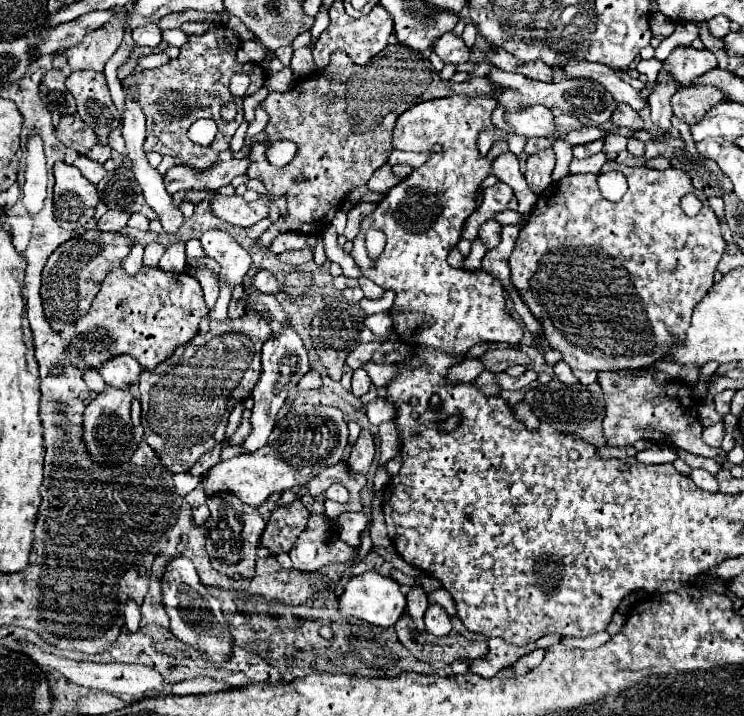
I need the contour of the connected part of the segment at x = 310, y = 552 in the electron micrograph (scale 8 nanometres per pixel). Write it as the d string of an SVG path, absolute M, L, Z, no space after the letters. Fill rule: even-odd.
M311 515L307 529L289 551L293 567L303 571L319 571L333 561L347 563L353 561L355 555L357 551L337 539L337 535L331 531L331 519L325 515Z

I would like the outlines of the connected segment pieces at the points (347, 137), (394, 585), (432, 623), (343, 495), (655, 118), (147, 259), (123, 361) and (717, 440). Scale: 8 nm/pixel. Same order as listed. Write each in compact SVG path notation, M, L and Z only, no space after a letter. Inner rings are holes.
M399 43L383 49L363 67L351 63L347 53L335 51L327 71L327 75L315 73L305 81L295 83L287 93L269 93L263 101L263 109L271 117L265 127L269 139L289 139L297 143L297 155L291 163L273 167L265 159L269 143L255 145L251 149L249 177L263 181L271 195L287 197L287 215L261 235L261 247L267 247L279 233L285 231L323 233L323 227L331 225L343 197L355 187L365 185L371 175L387 163L393 151L391 139L395 121L415 103L459 93L467 97L495 99L495 87L491 87L487 77L473 77L463 83L441 81L429 59ZM299 175L305 175L307 179L297 183Z
M367 571L349 579L349 583L343 589L343 595L339 597L339 611L347 619L355 617L375 627L393 627L395 621L405 613L405 597L397 581L393 581L391 577L383 577L377 571Z
M429 605L427 613L425 613L425 627L427 627L427 633L437 635L437 637L445 637L453 629L451 619L441 605Z
M335 483L335 485L331 485L331 487L325 491L325 499L337 501L337 503L345 503L345 501L349 499L349 491L347 491L343 485Z
M659 71L655 83L659 83L659 87L655 87L655 91L649 95L649 107L651 107L651 121L659 127L659 129L669 129L671 127L671 95L677 87L675 77L671 77L671 71Z
M151 243L145 247L145 257L143 257L143 265L145 267L157 267L161 255L165 253L165 247L159 243Z
M119 355L111 361L107 361L99 373L103 377L103 381L111 387L129 387L135 385L139 379L139 373L143 371L143 367L139 367L139 363L129 357L129 355Z
M715 423L715 425L703 429L703 441L711 447L721 447L723 435L725 435L725 425L723 423Z

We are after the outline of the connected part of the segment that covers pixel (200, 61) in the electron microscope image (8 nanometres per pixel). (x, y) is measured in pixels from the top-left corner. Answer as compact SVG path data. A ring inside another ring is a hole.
M219 25L203 35L191 35L189 41L181 47L181 53L177 59L171 59L167 65L159 69L145 69L131 77L127 77L127 85L131 93L139 99L141 109L147 117L147 131L145 131L145 151L157 151L159 155L171 155L175 157L175 165L191 167L191 169L205 169L211 167L217 161L217 155L221 151L229 149L229 141L237 127L243 123L241 103L243 99L235 99L229 93L229 79L237 71L245 71L251 77L251 85L247 89L247 95L257 93L265 85L265 73L257 63L237 63L235 53L239 49L241 41L239 37ZM227 101L235 101L239 107L239 113L233 121L223 121L219 115L221 105ZM201 117L213 119L217 123L217 137L209 147L201 147L191 143L187 137L187 129Z

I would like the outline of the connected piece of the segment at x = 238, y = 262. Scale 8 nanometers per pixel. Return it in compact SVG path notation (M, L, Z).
M211 229L205 231L201 237L201 245L207 257L213 257L221 265L221 293L215 307L209 311L211 319L223 321L227 319L227 307L231 301L231 289L243 281L245 273L251 267L249 253L225 231Z

